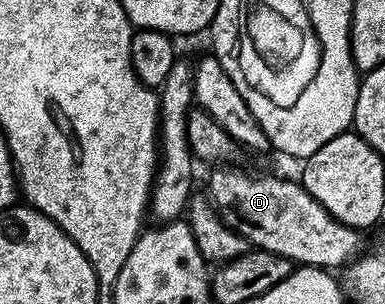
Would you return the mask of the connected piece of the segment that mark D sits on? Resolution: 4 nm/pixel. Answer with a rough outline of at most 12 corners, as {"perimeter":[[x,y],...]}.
{"perimeter":[[222,166],[207,198],[254,248],[344,268],[362,232],[300,182]]}

